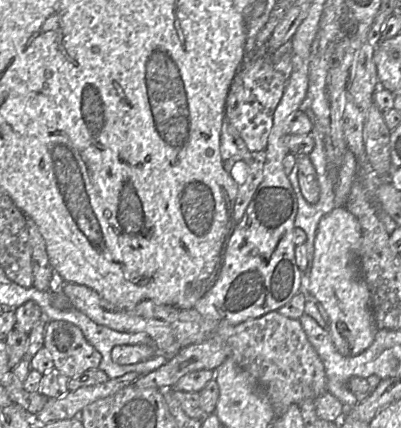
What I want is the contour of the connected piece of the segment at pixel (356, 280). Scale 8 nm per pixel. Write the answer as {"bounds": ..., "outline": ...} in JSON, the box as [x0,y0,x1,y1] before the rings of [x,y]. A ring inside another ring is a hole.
{"bounds":[308,207,377,357],"outline":[[[344,207],[335,208],[318,225],[312,263],[309,268],[308,293],[328,314],[329,332],[336,350],[344,357],[354,357],[373,342],[377,328],[371,310],[371,293],[353,264],[361,240],[357,218]]]}

